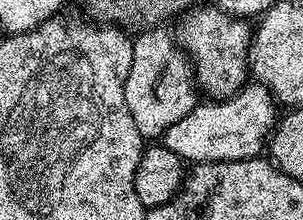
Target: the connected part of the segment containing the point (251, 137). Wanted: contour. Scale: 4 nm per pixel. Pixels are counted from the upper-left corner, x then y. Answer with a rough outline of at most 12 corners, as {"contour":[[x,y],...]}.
{"contour":[[266,85],[195,104],[162,144],[193,165],[259,157],[278,123]]}

